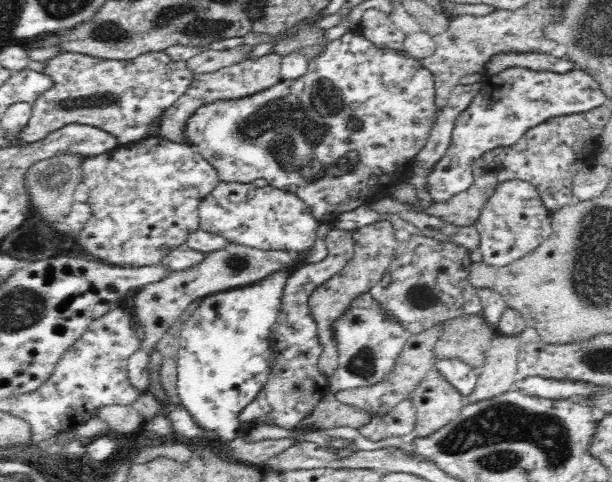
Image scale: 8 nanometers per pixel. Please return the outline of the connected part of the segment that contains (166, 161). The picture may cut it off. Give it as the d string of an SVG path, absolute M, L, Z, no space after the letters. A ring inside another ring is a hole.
M150 136L99 156L83 159L81 180L88 185L91 217L77 235L78 243L93 257L113 265L157 265L171 250L184 247L187 236L200 229L199 204L220 182L218 171L193 146Z

